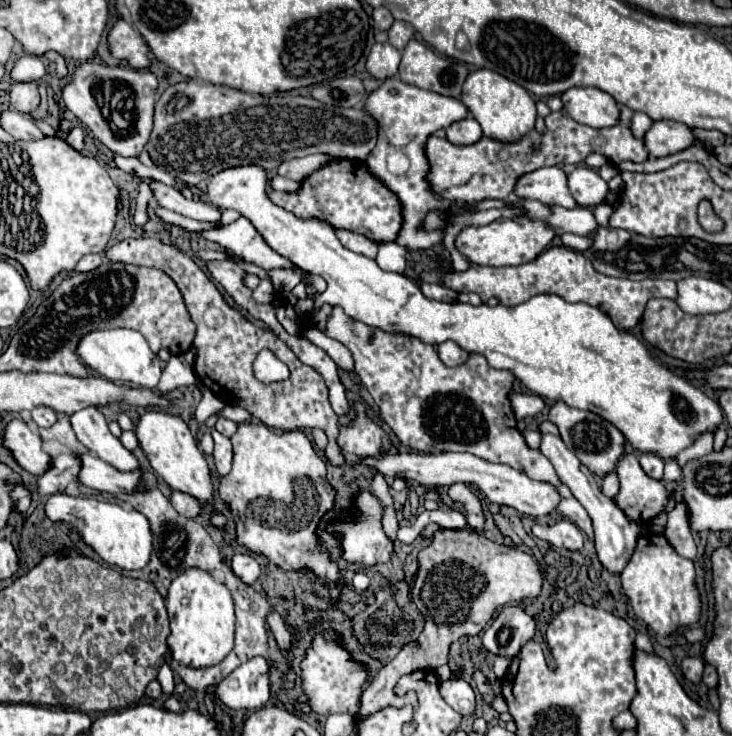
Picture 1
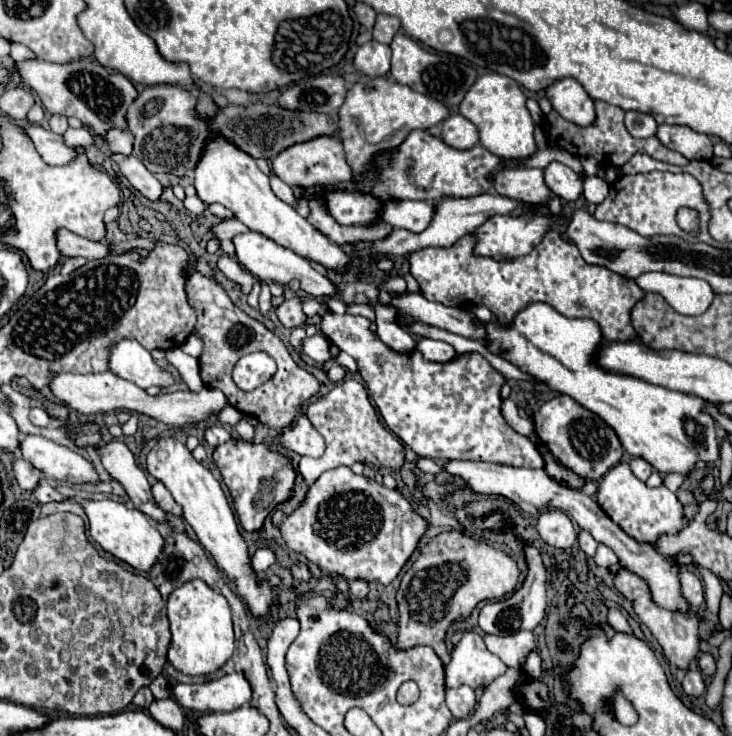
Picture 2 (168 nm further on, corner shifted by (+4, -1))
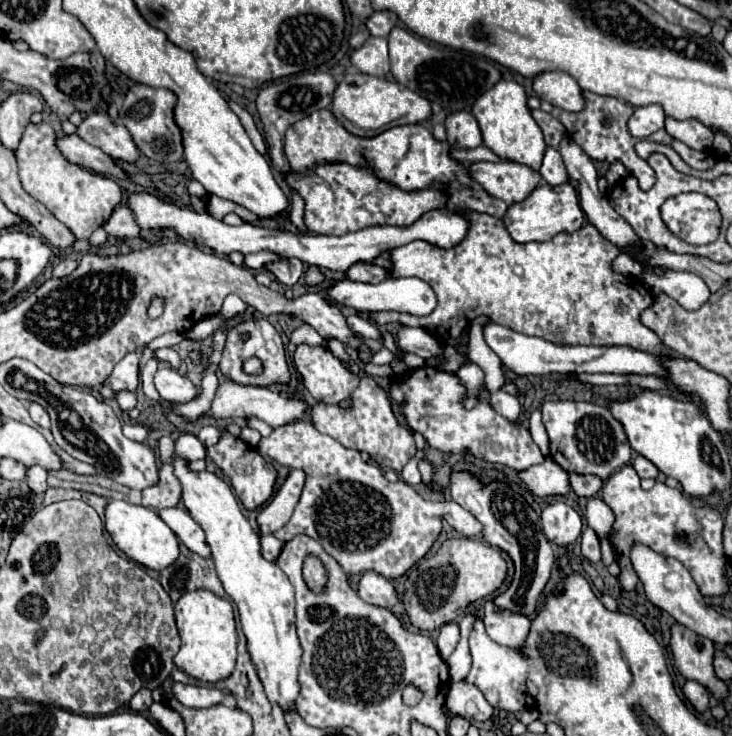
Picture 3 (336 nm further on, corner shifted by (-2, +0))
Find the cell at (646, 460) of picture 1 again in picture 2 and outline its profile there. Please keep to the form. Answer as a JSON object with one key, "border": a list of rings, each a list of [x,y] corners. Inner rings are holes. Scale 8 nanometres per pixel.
{"border":[[[633,459],[631,461],[631,471],[635,473],[635,477],[637,479],[641,479],[641,481],[647,481],[649,479],[649,475],[651,475],[651,471],[653,471],[653,467],[647,463],[647,461],[643,461],[643,459]]]}

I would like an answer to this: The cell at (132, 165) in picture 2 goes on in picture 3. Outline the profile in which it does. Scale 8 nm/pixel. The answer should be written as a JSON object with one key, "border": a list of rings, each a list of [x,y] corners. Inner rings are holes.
{"border":[[[103,110],[85,116],[81,126],[77,128],[77,134],[85,142],[101,148],[105,154],[109,154],[115,160],[123,160],[129,164],[135,164],[139,160],[139,154],[137,154],[139,150],[129,130],[123,124],[111,122],[109,114]]]}

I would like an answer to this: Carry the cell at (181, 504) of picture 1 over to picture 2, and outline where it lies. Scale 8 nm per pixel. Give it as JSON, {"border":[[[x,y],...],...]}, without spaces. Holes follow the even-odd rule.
{"border":[[[157,481],[155,485],[151,485],[151,493],[153,493],[155,503],[157,503],[163,511],[167,511],[167,513],[171,513],[171,515],[181,515],[181,505],[175,503],[175,499],[171,497],[171,493],[167,491],[167,487],[165,487],[161,481]]]}

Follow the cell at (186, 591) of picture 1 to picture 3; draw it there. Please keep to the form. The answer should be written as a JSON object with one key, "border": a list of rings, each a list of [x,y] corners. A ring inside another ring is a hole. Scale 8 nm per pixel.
{"border":[[[211,590],[185,592],[174,605],[176,626],[181,636],[181,650],[174,657],[174,664],[189,676],[201,682],[219,682],[227,678],[237,659],[237,630],[234,609],[225,598]]]}

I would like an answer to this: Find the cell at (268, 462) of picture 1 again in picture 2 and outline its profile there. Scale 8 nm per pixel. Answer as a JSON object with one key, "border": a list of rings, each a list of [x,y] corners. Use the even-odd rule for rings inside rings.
{"border":[[[229,439],[213,451],[213,461],[219,467],[225,485],[229,487],[237,517],[247,531],[261,529],[269,511],[293,495],[295,473],[289,459],[277,451],[269,451],[265,445],[247,443],[243,439]]]}

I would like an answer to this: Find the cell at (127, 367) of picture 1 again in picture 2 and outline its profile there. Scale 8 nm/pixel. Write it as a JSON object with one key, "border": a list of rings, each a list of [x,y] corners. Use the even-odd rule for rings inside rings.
{"border":[[[123,339],[117,345],[111,347],[109,355],[109,367],[115,375],[135,383],[141,389],[147,389],[151,385],[155,387],[171,387],[175,383],[173,375],[165,369],[161,369],[147,349],[143,349],[133,339]]]}

